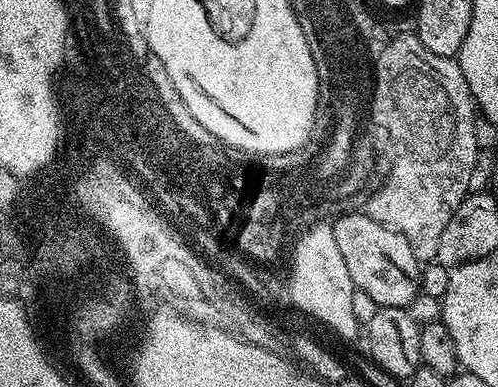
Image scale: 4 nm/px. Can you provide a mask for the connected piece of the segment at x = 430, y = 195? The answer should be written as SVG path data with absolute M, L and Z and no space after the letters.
M413 31L402 37L394 36L387 46L385 55L381 57L380 78L376 84L376 113L384 121L384 126L390 128L397 154L393 180L383 191L371 197L363 211L375 219L375 223L383 223L387 228L402 233L407 243L411 243L411 251L415 251L418 262L429 263L436 258L443 227L451 223L453 213L470 192L469 180L477 169L476 121L479 117L467 79L454 58L440 57L435 55L435 51L427 51Z

